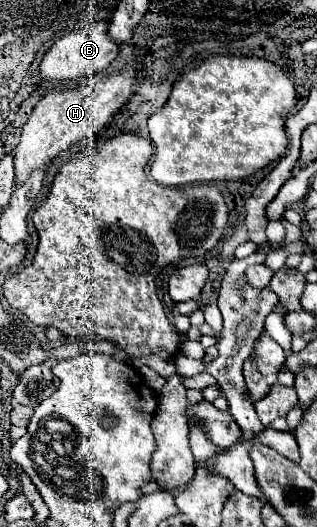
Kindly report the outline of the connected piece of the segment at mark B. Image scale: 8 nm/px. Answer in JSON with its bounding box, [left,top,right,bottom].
[39,21,119,83]

